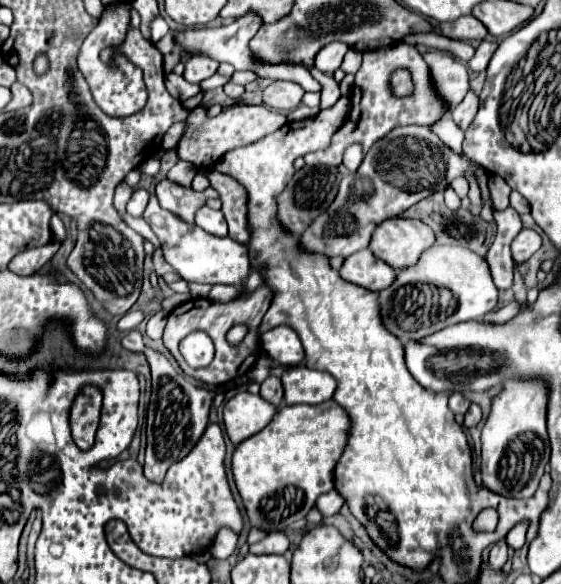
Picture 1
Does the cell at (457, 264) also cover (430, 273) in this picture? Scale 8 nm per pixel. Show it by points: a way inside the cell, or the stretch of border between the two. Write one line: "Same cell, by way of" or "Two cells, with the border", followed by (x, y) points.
Same cell, by way of (443, 272)

